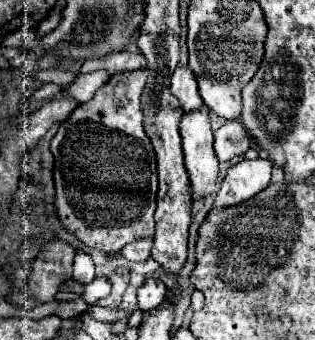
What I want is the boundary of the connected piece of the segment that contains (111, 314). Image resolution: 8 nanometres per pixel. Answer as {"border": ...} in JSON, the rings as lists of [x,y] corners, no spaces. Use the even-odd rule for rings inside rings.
{"border":[[[90,304],[88,314],[98,322],[116,322],[120,318],[128,318],[130,310],[120,310],[120,308],[110,310],[110,308],[104,308],[104,306],[98,306],[98,304]]]}

